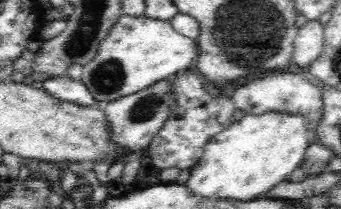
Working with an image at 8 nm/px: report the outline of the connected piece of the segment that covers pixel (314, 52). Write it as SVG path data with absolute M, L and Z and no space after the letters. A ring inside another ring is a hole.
M319 19L308 21L297 30L291 67L308 69L309 64L319 57L323 50L324 27Z

